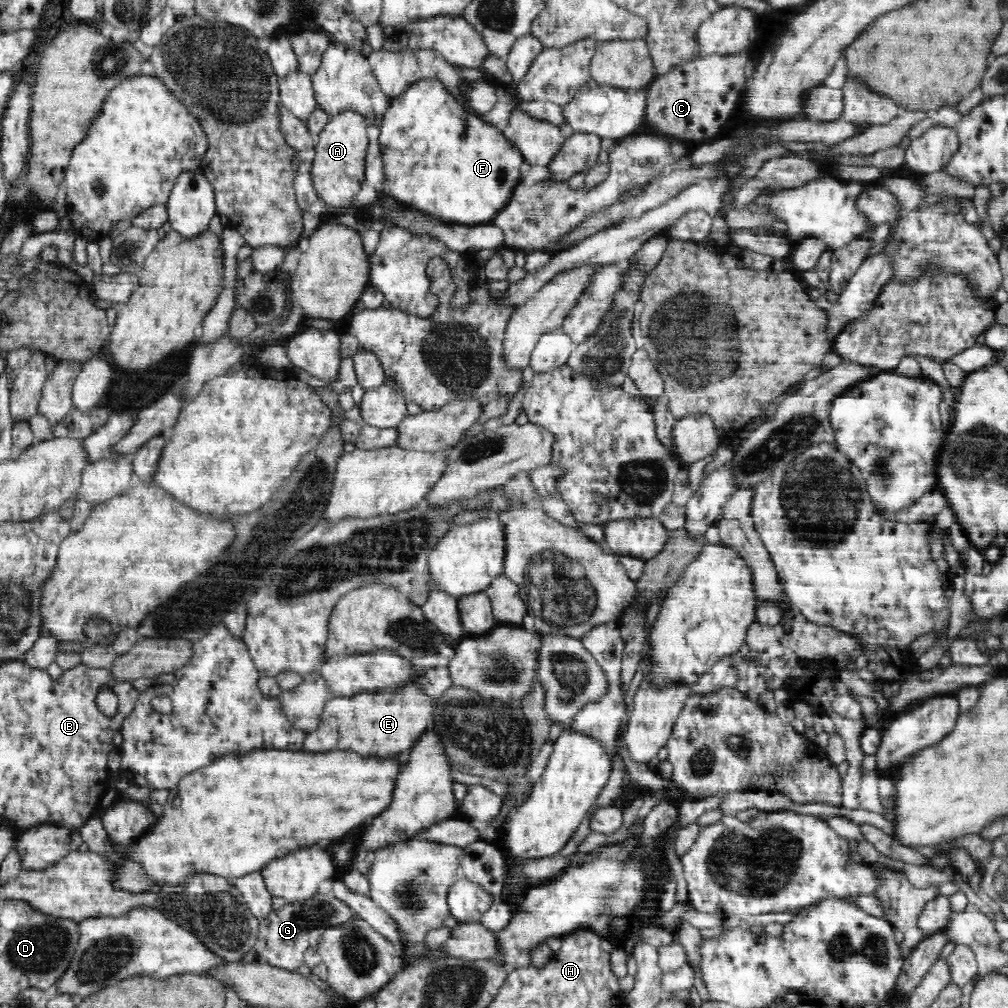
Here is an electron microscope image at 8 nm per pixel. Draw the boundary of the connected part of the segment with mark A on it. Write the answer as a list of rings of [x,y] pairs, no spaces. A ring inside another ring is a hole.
[[[342,110],[328,118],[326,126],[315,140],[315,160],[310,175],[314,189],[331,210],[344,210],[352,206],[353,197],[365,180],[365,156],[368,148],[368,118],[356,110]]]

